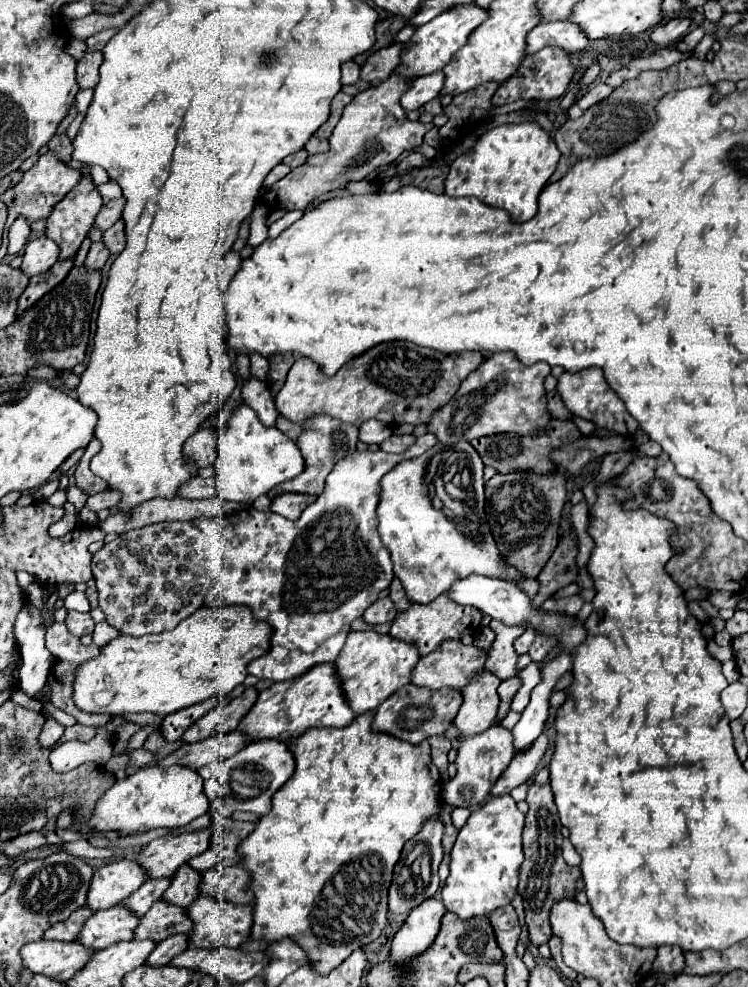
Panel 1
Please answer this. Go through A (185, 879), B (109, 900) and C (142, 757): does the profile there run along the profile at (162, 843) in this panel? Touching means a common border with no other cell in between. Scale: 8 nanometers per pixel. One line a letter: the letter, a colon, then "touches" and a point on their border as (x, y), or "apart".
A: touches (177, 869)
B: touches (142, 867)
C: apart

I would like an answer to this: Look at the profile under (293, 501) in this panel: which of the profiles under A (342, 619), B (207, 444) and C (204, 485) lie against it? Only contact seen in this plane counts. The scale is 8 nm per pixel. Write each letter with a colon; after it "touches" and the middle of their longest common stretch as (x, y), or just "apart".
A: touches (298, 516)
B: apart
C: apart

